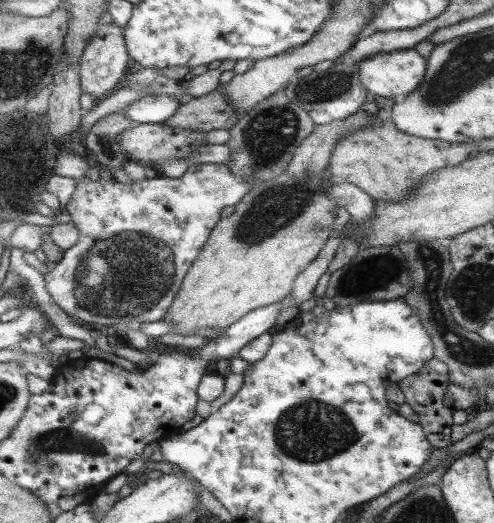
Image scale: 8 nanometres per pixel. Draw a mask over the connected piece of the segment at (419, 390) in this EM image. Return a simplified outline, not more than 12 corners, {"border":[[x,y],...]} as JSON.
{"border":[[432,358],[397,383],[426,441],[448,448],[446,365]]}

